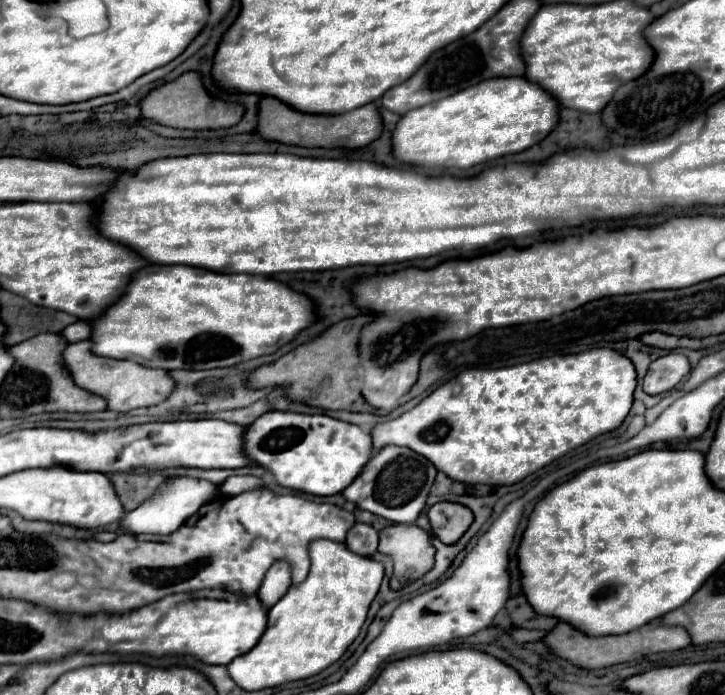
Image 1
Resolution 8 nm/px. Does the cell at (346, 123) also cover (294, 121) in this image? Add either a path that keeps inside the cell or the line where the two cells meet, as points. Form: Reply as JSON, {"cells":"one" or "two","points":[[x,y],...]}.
{"cells":"one","points":[[320,133]]}

